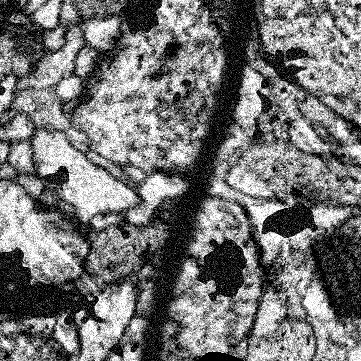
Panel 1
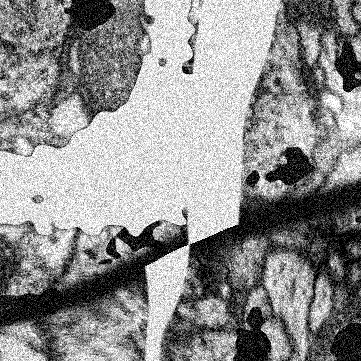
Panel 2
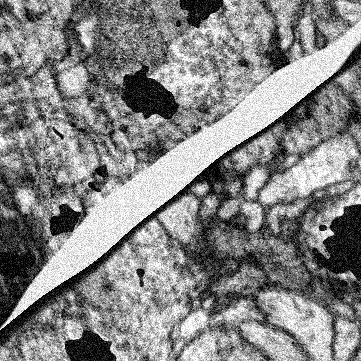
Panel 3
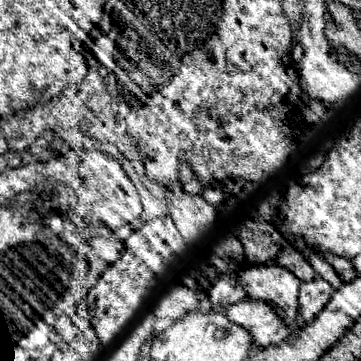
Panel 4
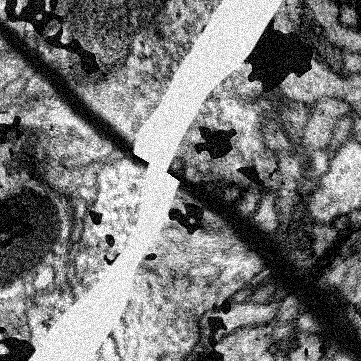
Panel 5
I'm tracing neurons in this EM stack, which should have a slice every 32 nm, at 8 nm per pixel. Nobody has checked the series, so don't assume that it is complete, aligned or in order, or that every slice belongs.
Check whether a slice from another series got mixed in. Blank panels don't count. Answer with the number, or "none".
none

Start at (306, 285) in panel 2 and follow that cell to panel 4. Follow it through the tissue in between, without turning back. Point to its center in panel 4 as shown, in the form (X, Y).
(278, 287)

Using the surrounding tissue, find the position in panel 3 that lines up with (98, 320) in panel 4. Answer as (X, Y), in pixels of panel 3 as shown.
(87, 315)

